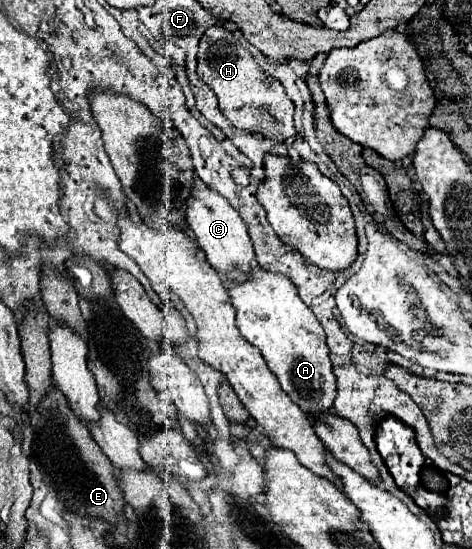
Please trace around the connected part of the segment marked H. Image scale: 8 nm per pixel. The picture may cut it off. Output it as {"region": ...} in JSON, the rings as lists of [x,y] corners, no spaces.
{"region":[[[211,26],[199,42],[197,76],[215,92],[225,118],[241,130],[259,132],[273,140],[293,140],[293,102],[273,76],[267,76],[253,54],[223,26]]]}

